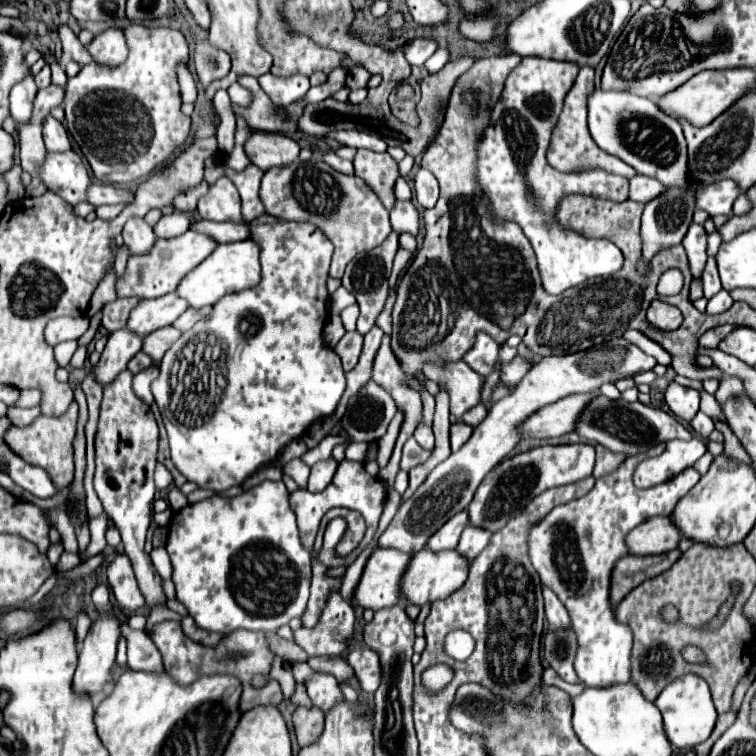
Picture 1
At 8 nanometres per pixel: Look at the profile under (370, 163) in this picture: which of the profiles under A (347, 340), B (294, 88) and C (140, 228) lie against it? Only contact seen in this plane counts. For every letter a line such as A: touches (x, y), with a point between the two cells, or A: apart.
A: apart
B: apart
C: apart

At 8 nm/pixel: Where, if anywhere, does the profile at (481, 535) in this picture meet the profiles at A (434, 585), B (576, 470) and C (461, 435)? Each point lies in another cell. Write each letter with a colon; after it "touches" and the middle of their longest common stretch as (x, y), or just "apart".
A: touches (462, 554)
B: touches (481, 527)
C: apart

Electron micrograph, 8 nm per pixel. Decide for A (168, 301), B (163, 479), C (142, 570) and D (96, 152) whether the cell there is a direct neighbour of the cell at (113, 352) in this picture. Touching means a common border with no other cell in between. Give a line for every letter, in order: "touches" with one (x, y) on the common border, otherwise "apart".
A: touches (135, 331)
B: apart
C: touches (114, 377)
D: apart

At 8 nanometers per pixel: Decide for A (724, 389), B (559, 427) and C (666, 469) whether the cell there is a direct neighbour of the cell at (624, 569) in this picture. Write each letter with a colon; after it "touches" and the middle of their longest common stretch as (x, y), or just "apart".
A: apart
B: apart
C: apart

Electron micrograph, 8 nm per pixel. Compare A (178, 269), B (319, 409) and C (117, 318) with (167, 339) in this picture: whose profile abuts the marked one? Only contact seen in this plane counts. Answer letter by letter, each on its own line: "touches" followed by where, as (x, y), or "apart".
A: apart
B: touches (171, 346)
C: apart

